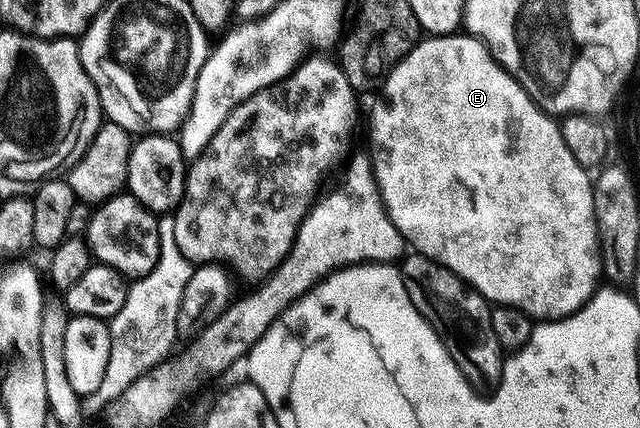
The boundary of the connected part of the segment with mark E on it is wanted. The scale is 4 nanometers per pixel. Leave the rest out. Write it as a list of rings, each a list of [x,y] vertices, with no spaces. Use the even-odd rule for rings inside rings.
[[[450,33],[422,38],[421,42],[415,45],[415,49],[411,49],[411,53],[407,57],[403,57],[399,61],[399,65],[395,65],[395,69],[389,71],[389,74],[383,80],[383,86],[385,86],[385,103],[379,104],[373,111],[374,153],[371,170],[374,179],[377,181],[377,190],[381,192],[381,201],[385,204],[385,212],[388,213],[389,220],[395,225],[395,229],[399,229],[399,233],[405,238],[406,244],[416,254],[425,255],[428,259],[435,259],[447,269],[451,269],[451,273],[455,273],[463,282],[468,283],[469,286],[477,290],[480,295],[489,300],[490,304],[500,305],[502,307],[514,307],[537,321],[556,321],[558,319],[564,319],[565,316],[573,314],[574,311],[581,310],[581,306],[593,296],[594,291],[598,290],[599,282],[597,283],[597,278],[600,280],[603,275],[603,268],[601,266],[601,241],[597,234],[597,214],[595,213],[595,205],[593,204],[593,183],[591,182],[590,172],[586,168],[581,167],[579,161],[575,161],[575,157],[571,157],[571,149],[567,149],[567,145],[563,141],[558,120],[546,115],[538,107],[537,102],[497,64],[496,59],[486,49],[484,43],[480,39],[473,38],[468,33]]]

